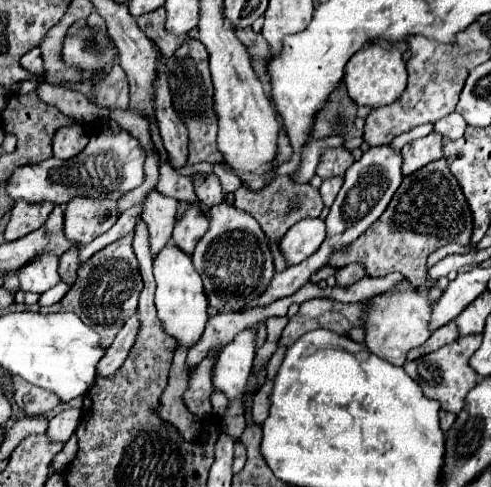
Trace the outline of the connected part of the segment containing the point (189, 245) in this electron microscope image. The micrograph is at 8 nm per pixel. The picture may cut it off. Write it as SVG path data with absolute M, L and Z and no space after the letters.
M193 203L187 213L181 217L181 221L175 223L173 229L173 243L177 247L181 247L187 255L193 253L193 247L197 245L197 241L205 235L209 227L209 221L201 209L201 203Z

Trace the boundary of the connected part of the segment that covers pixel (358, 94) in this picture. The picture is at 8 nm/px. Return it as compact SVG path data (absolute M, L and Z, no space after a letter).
M385 41L371 43L371 45L365 45L361 51L357 51L349 59L349 63L345 67L345 87L347 87L349 97L357 105L365 105L371 109L391 105L405 91L405 87L407 87L405 61L401 59L401 51L397 49L397 53L391 53L393 49L395 47Z

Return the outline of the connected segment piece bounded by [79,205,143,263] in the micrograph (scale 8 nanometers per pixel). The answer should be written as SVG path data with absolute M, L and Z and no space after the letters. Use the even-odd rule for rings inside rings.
M135 205L135 207L127 209L127 211L117 219L117 223L115 223L105 235L97 237L93 243L89 243L89 245L85 245L85 247L79 247L79 251L81 251L81 259L79 259L79 263L85 263L87 257L95 255L95 253L101 251L105 245L109 245L109 243L113 243L115 239L123 237L125 233L133 231L135 225L137 225L137 219L139 219L141 215L143 215L143 205Z

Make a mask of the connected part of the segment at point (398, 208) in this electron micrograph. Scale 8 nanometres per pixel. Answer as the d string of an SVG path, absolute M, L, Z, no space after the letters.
M439 159L413 175L407 175L385 209L385 215L381 215L381 219L377 219L377 223L373 223L373 227L361 235L361 239L355 239L341 251L333 251L327 265L339 269L353 261L361 261L365 263L369 277L385 277L387 273L397 271L415 287L427 289L427 257L445 243L455 241L459 245L467 245L471 231L473 217L469 205L461 195L461 187L457 179L453 179L447 161Z

